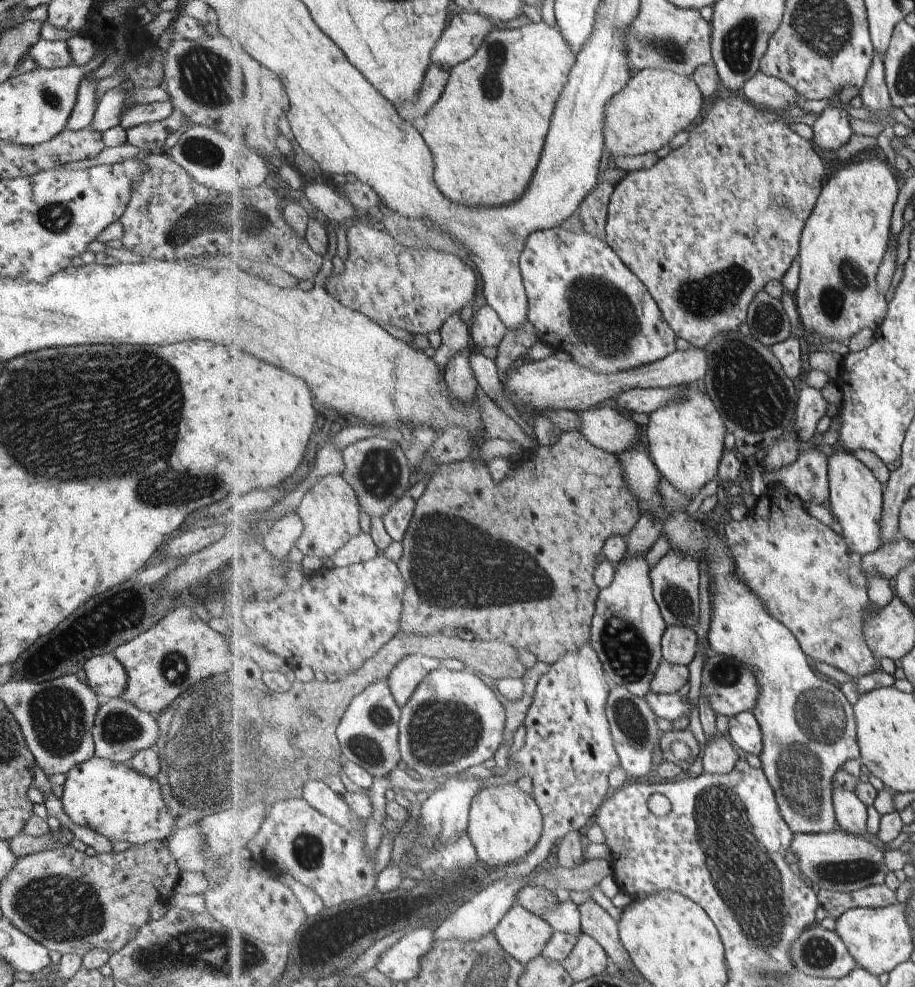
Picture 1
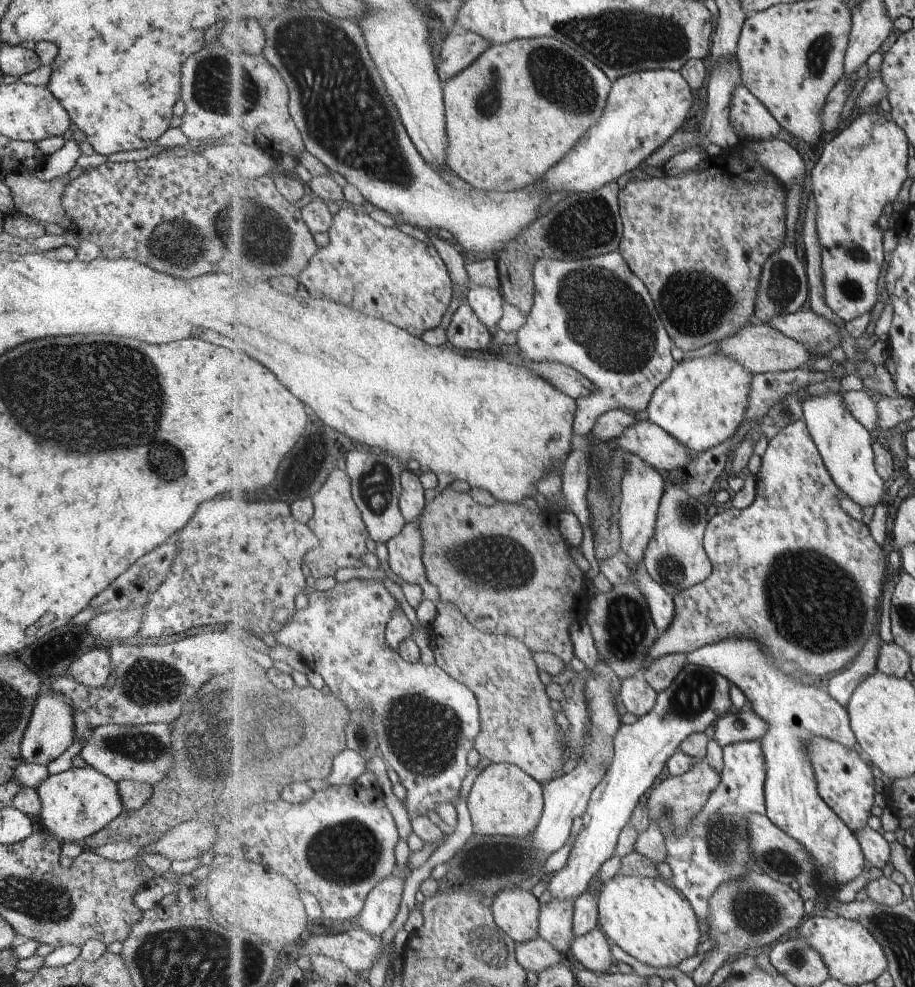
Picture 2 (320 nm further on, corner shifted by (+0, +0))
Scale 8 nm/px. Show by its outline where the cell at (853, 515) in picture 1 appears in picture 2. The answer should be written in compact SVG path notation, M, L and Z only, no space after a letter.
M839 391L826 395L808 394L809 396L803 402L804 418L831 476L843 489L844 494L863 508L874 507L877 502L882 501L885 482L876 467L871 432L855 418L854 414L851 414L842 394L843 392Z

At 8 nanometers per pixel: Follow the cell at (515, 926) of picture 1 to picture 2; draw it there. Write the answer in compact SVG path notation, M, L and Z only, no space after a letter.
M519 887L503 889L493 897L491 907L498 926L515 942L539 937L542 907L533 892Z

